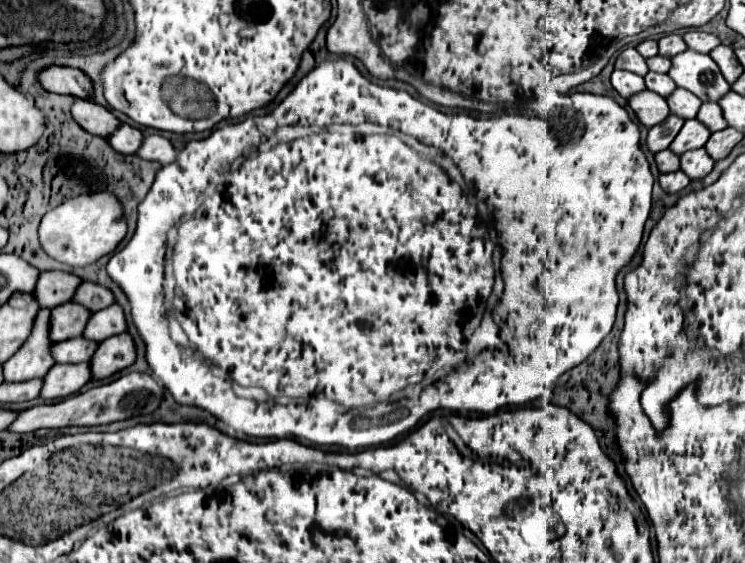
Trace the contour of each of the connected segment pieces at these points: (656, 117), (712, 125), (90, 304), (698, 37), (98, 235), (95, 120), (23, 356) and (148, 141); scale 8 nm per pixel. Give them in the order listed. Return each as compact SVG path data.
M648 89L638 93L638 95L634 95L628 103L634 109L638 121L642 125L646 125L648 129L658 125L658 123L662 123L670 115L666 99L656 95L656 93L652 93L652 91L648 91Z
M702 103L696 119L702 121L712 133L714 131L722 131L724 127L728 127L726 119L722 117L722 109L720 109L718 103Z
M82 283L78 287L76 295L74 295L74 301L80 303L80 305L84 305L84 307L88 307L94 313L94 311L100 311L104 307L110 307L116 301L116 297L104 285L98 285L98 283Z
M688 31L684 33L684 41L688 45L688 49L694 49L698 53L710 53L712 49L716 49L720 45L720 39L712 33L704 33L704 31Z
M108 191L78 195L74 199L64 201L56 209L48 211L40 223L40 245L44 251L60 263L70 267L86 267L100 257L112 253L118 243L126 237L126 219L124 209L120 207L116 195Z
M76 99L72 105L72 115L82 129L98 137L108 137L116 131L116 127L120 127L120 121L108 109L94 101Z
M40 309L28 341L4 363L4 381L28 381L48 373L48 369L54 365L48 323L50 309Z
M158 133L146 135L144 145L140 147L138 155L140 155L142 159L158 161L158 163L162 163L162 165L168 165L168 163L176 161L176 149L174 149L174 145L172 145L166 137L162 137L162 135L158 135Z

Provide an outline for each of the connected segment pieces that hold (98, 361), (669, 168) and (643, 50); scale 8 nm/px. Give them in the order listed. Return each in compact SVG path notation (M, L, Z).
M120 333L108 337L100 343L98 351L92 357L92 375L94 379L106 379L136 361L136 345L130 333Z
M670 149L656 153L656 165L660 169L660 173L672 173L676 169L680 169L680 157L674 155Z
M646 39L646 41L642 41L638 47L638 53L642 55L642 57L654 57L654 55L658 55L658 41L656 39Z

